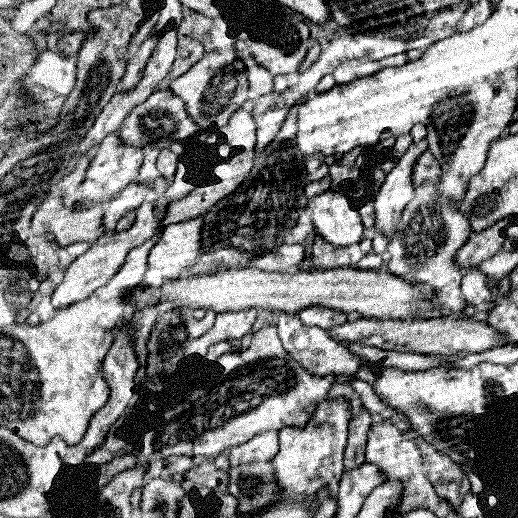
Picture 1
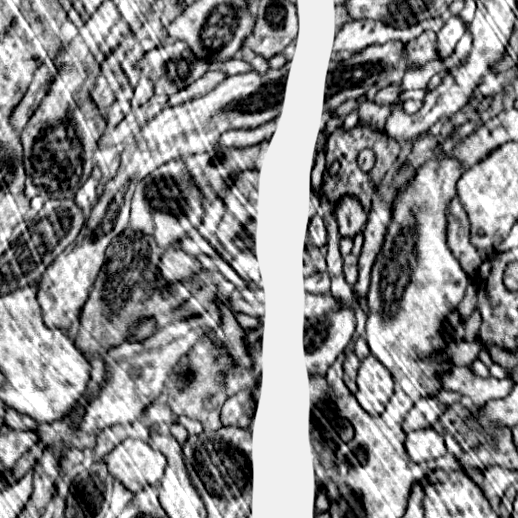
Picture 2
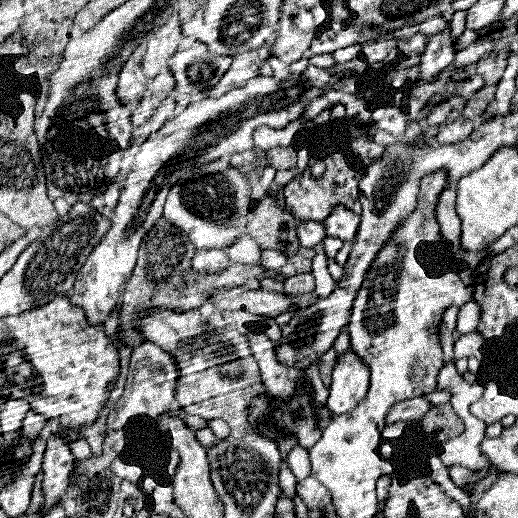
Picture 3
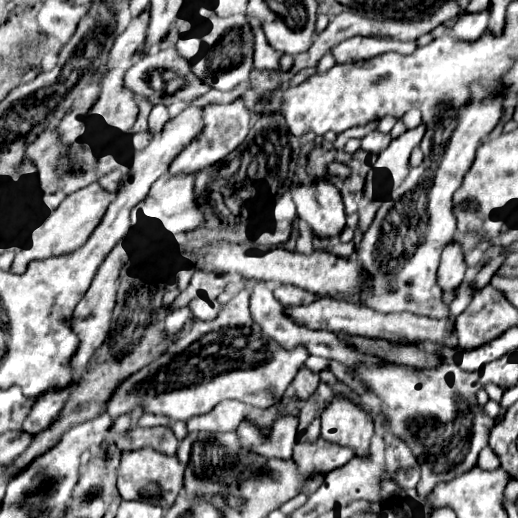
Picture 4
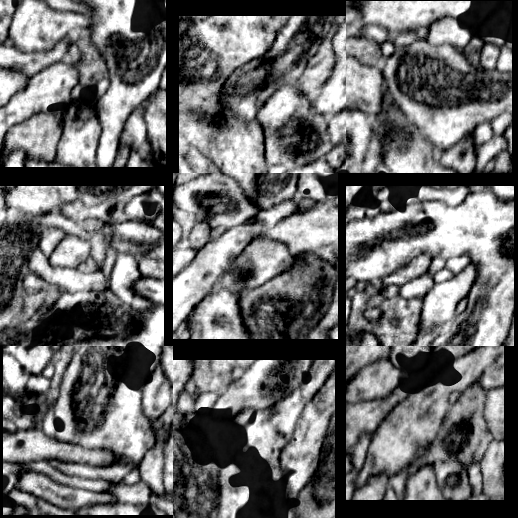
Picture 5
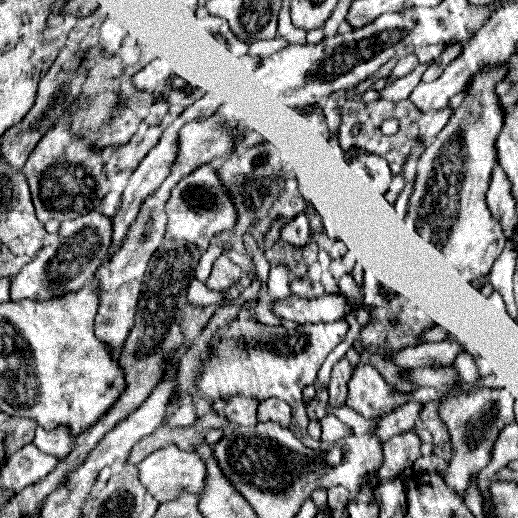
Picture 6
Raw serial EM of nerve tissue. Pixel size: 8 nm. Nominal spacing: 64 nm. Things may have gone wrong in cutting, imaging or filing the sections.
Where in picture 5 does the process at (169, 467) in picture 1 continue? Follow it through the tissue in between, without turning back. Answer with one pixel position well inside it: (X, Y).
(374, 33)

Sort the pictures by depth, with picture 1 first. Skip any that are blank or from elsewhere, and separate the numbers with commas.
1, 4, 5, 6, 2, 3

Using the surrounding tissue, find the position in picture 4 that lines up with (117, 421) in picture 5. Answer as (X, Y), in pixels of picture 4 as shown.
(415, 289)

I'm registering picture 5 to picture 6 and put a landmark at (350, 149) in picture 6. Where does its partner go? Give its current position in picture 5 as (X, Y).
(356, 339)

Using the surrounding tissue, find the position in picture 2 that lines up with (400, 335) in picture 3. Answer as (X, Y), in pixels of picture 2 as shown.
(412, 335)

